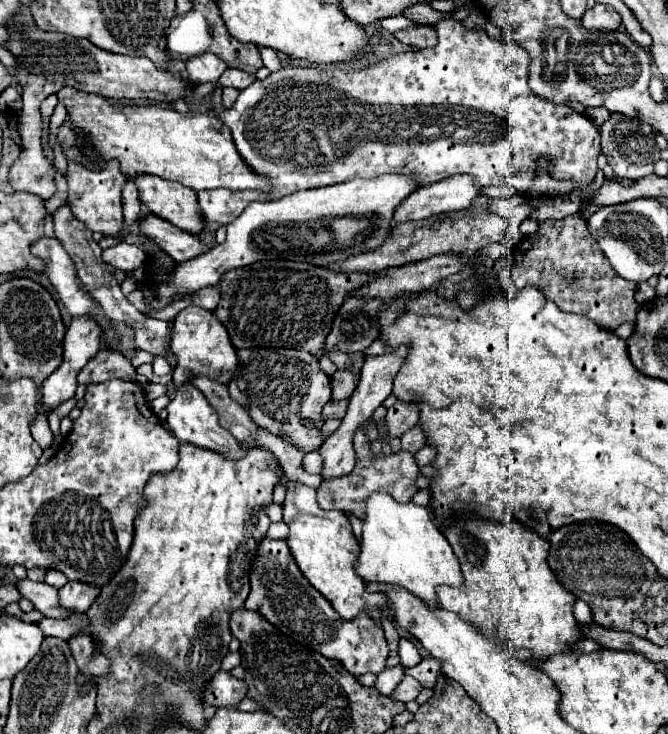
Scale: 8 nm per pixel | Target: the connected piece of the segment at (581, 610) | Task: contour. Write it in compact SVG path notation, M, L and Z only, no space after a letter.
M580 598L574 604L574 616L578 622L592 622L591 610L586 606L586 602Z

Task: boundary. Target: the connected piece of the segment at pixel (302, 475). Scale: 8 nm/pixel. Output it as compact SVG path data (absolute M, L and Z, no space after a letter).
M256 428L256 432L254 432L254 444L260 444L262 448L268 448L278 458L278 462L282 464L282 468L284 468L284 472L286 472L286 476L290 480L302 482L302 484L315 489L322 483L320 474L312 475L302 470L302 458L304 458L306 452L300 450L298 446L294 446L292 442L286 442L284 438L276 438L268 430Z

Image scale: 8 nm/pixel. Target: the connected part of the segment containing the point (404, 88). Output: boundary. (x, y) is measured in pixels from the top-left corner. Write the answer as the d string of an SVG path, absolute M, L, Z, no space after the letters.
M454 18L440 20L436 24L436 36L438 36L438 44L434 48L410 50L410 52L404 52L404 54L390 54L390 56L386 56L386 58L382 58L374 64L368 64L360 70L328 70L328 68L318 68L318 66L306 66L306 68L288 66L284 70L272 72L264 80L254 80L246 90L240 90L240 96L238 96L238 100L234 102L234 106L230 110L220 110L220 90L214 90L214 96L212 96L214 110L218 112L218 118L232 130L232 138L234 138L234 144L236 144L240 156L246 160L246 164L250 164L250 168L254 172L264 174L274 182L274 192L270 196L266 196L266 194L256 196L256 192L248 192L248 190L228 192L228 190L222 190L222 188L200 192L198 194L198 206L200 206L200 214L202 214L204 222L206 224L212 224L212 222L228 224L252 200L274 200L274 198L282 198L284 194L292 194L296 190L320 188L320 186L336 184L336 182L346 182L346 180L356 178L356 176L370 178L370 176L380 176L380 174L390 174L390 172L402 172L402 174L414 172L414 174L418 174L420 184L432 184L432 182L438 182L438 180L454 176L454 174L472 174L480 186L508 184L518 192L528 192L532 188L532 178L534 178L536 158L538 156L548 156L552 160L548 170L556 178L578 180L578 182L592 182L594 180L596 170L598 170L596 158L600 154L600 132L598 132L596 124L588 116L584 116L584 114L580 114L580 112L576 112L568 106L554 106L554 102L544 102L544 98L538 98L530 90L530 86L528 86L530 58L528 58L526 50L522 50L514 42L508 42L508 44L506 42L496 42L484 30L466 30Z

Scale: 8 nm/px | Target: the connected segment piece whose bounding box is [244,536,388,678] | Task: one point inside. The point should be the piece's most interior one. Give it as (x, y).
(280, 593)

